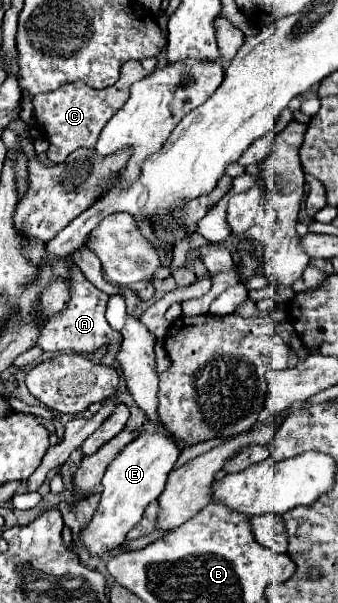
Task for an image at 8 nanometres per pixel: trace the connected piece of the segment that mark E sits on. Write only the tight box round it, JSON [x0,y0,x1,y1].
[83,433,181,555]

